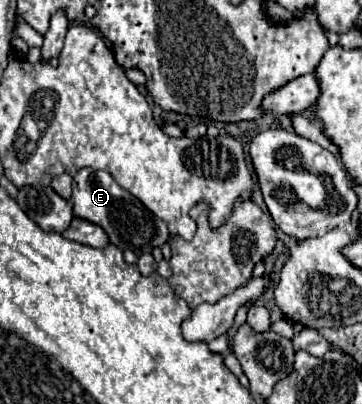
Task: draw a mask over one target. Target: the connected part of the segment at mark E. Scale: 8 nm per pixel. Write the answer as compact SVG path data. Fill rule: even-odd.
M83 168L73 178L73 196L71 196L75 216L99 224L109 234L111 244L121 250L131 250L137 256L149 254L155 246L163 246L169 240L169 228L159 220L151 210L147 210L137 198L123 190L109 172Z

